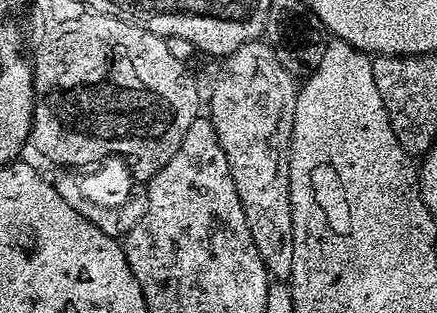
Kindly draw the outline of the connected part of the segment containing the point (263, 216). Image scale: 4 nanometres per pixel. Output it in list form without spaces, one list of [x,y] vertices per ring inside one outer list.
[[[252,40],[234,50],[219,61],[220,73],[212,84],[212,97],[207,97],[206,112],[218,134],[218,142],[226,154],[230,174],[238,190],[238,198],[244,207],[246,222],[258,246],[258,254],[266,266],[269,277],[276,282],[289,279],[294,270],[294,238],[292,237],[292,211],[290,210],[290,186],[286,157],[292,142],[292,123],[296,109],[297,81],[293,73],[284,67],[267,42]]]

